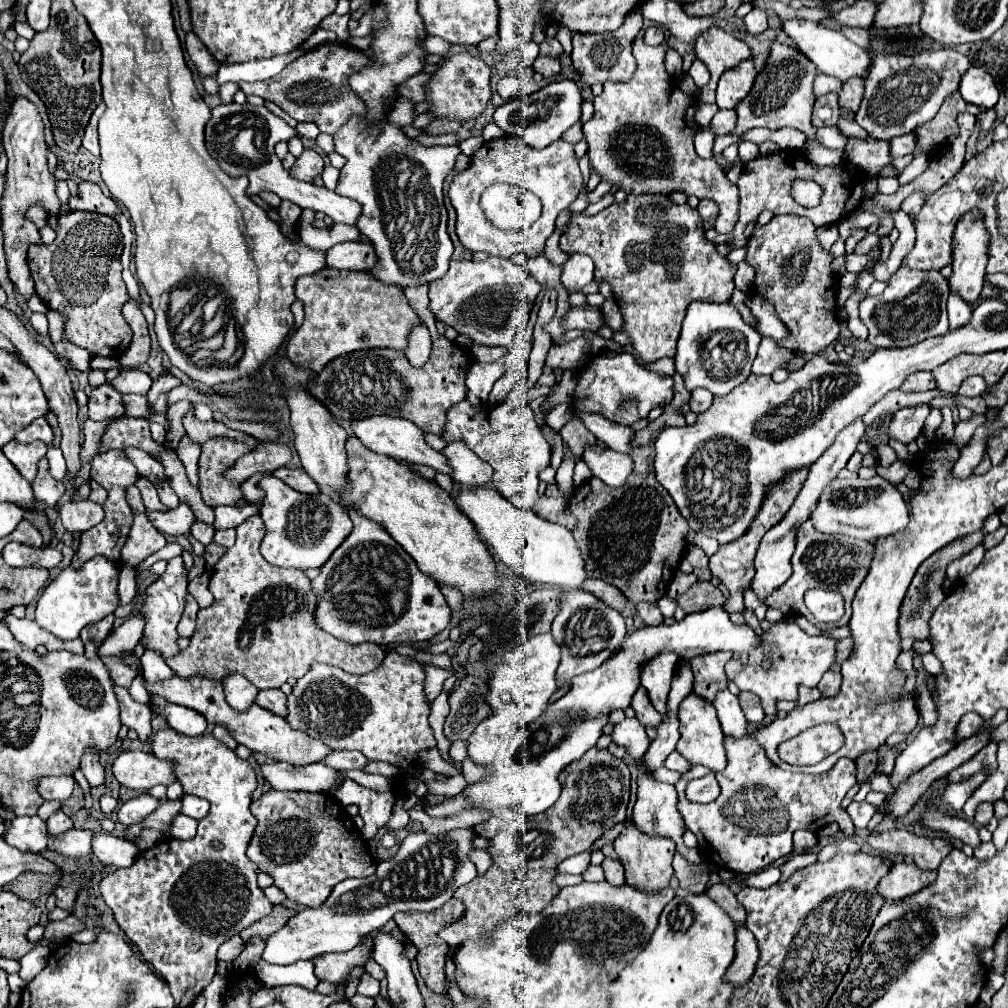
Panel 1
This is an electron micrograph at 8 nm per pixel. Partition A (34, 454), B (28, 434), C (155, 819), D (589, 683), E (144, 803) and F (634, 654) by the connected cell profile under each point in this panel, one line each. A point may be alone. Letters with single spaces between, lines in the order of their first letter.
A
B
C
D F
E

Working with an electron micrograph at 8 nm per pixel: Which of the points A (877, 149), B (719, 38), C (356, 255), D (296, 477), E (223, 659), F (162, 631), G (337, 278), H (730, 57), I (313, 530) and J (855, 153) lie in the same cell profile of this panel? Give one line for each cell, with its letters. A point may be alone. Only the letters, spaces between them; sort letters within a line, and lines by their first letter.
A J
B H
C
D
E
F
G
I

